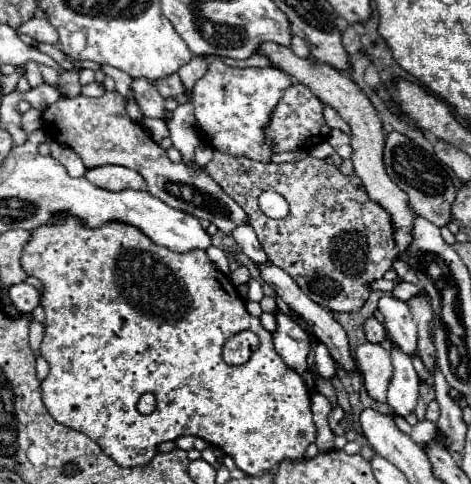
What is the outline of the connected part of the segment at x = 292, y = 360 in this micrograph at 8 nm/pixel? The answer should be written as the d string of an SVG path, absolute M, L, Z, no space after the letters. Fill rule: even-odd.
M279 310L275 312L275 320L277 320L277 328L271 334L275 352L283 358L283 362L289 368L303 374L307 370L307 354L311 348L307 332L291 316Z

